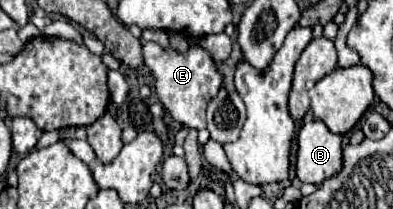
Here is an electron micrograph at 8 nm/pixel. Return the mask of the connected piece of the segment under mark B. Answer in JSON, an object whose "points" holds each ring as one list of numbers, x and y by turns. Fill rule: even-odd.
{"points":[[321,120,305,122,297,134,297,178,301,182,321,184,333,174,341,172,343,166,343,138,329,132]]}

